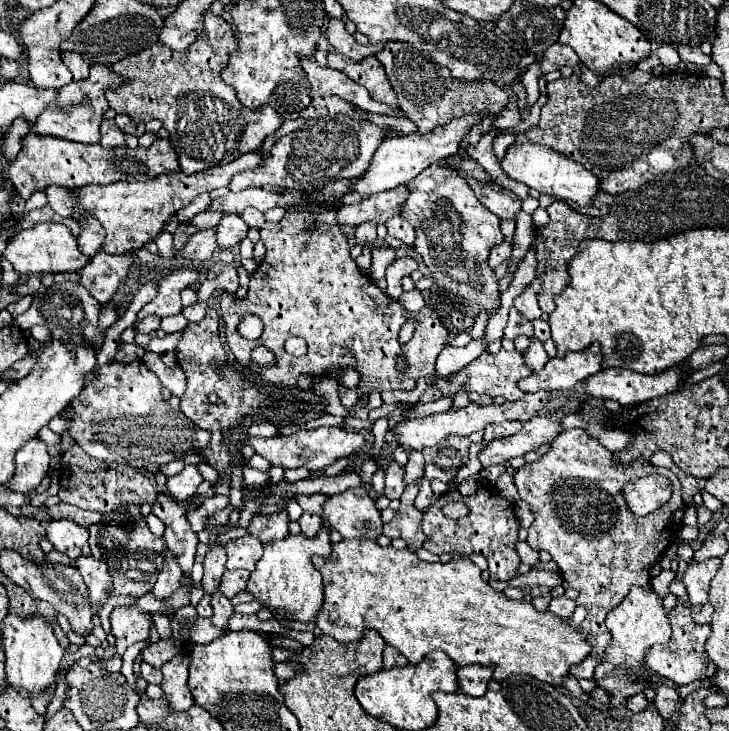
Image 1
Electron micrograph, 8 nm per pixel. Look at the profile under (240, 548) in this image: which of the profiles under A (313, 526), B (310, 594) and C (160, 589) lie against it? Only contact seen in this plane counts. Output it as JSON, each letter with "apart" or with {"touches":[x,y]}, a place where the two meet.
{"A":"apart","B":{"touches":[258,559]},"C":"apart"}

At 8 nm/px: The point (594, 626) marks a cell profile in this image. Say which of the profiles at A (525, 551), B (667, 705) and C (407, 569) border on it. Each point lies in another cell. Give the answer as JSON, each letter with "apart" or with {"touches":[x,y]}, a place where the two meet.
{"A":{"touches":[531,547]},"B":"apart","C":{"touches":[587,654]}}

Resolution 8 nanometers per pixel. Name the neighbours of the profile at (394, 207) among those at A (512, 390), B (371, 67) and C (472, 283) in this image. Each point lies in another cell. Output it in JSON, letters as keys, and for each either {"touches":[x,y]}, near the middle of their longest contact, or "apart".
{"A":{"touches":[336,220]},"B":"apart","C":{"touches":[406,199]}}

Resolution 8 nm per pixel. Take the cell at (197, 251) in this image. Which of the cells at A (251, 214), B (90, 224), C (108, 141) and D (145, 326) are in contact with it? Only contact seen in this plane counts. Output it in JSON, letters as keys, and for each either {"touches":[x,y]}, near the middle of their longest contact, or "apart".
{"A":"apart","B":"apart","C":"apart","D":"apart"}

